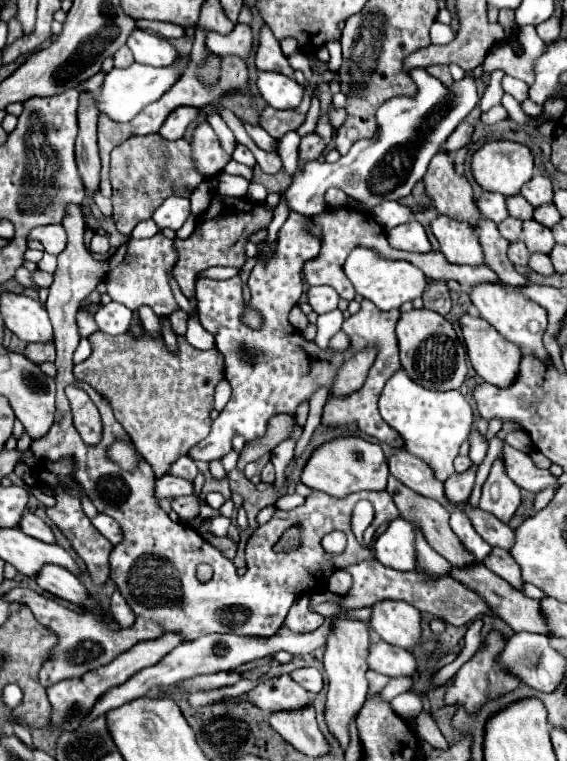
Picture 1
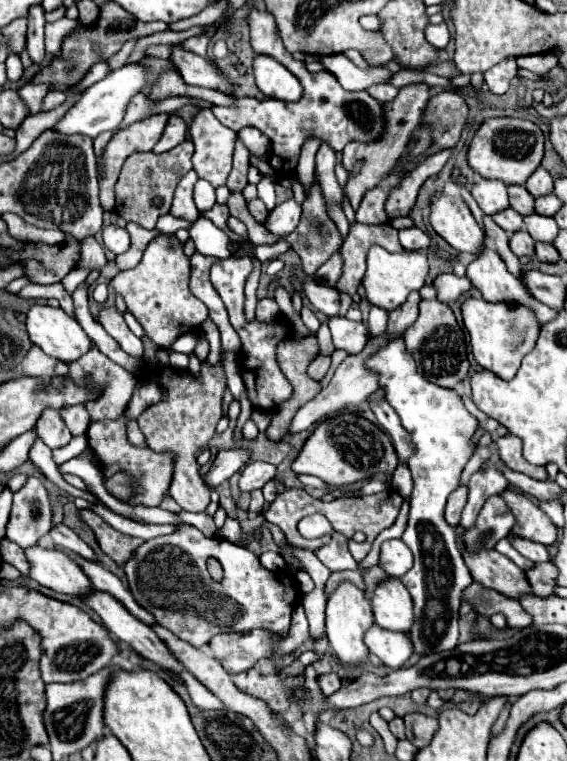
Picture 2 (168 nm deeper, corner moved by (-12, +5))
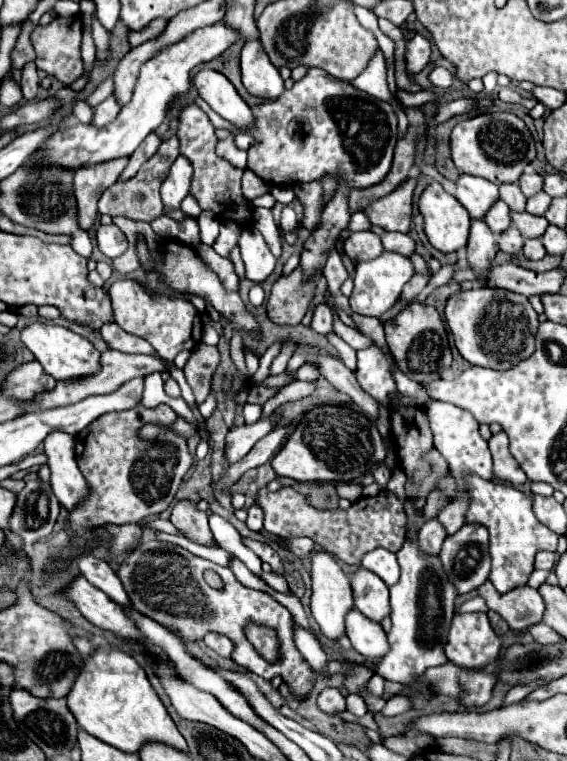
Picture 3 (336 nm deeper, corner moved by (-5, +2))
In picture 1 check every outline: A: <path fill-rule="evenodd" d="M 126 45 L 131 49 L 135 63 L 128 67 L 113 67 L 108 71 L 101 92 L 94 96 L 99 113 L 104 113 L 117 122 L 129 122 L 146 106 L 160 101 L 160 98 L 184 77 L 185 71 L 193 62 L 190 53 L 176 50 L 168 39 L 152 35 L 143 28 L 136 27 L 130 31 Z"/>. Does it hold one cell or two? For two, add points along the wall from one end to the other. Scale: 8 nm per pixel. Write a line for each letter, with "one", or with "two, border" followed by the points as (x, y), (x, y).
A: two, border (177, 50), (175, 52), (176, 56), (168, 65), (156, 66), (135, 62)

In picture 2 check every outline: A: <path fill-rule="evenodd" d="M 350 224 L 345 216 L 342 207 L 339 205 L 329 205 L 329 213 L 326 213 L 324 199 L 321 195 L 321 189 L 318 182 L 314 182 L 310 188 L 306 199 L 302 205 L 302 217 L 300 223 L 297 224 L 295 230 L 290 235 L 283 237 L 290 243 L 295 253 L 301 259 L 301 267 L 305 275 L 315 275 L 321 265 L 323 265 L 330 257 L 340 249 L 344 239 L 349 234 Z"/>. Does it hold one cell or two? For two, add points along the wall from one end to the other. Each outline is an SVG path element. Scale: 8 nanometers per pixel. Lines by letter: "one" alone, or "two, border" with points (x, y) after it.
A: two, border (328, 213), (327, 215), (338, 229), (343, 240)

